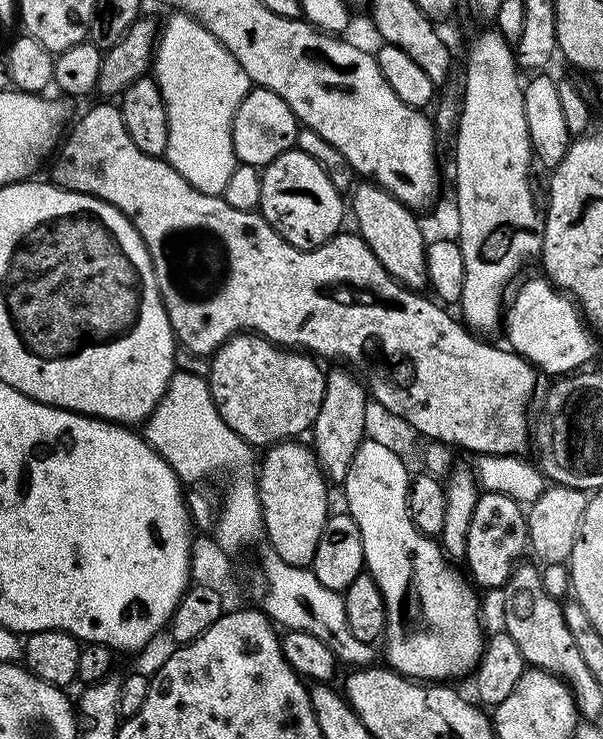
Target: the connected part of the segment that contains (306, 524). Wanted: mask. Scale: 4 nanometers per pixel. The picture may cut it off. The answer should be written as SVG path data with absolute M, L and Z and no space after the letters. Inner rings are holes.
M295 439L286 440L271 445L264 456L264 461L258 464L258 487L260 490L260 512L264 516L263 531L268 532L271 551L282 558L282 562L293 564L299 568L311 565L314 550L318 546L318 538L322 538L322 526L326 526L330 515L328 509L329 481L316 460L316 453L307 443L297 442Z

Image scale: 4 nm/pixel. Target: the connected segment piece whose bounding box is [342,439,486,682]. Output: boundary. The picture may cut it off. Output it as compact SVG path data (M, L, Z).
M365 439L358 446L358 450L354 454L354 462L350 462L350 470L346 474L344 481L342 481L344 500L348 503L346 511L348 515L354 518L354 522L358 522L358 534L362 534L362 550L364 551L364 566L367 575L372 576L378 586L378 590L382 590L382 598L386 606L386 622L388 623L386 635L382 640L384 652L388 655L388 660L386 660L387 667L393 668L396 672L407 676L409 680L417 682L456 682L452 680L466 675L467 672L469 675L475 669L477 662L480 661L480 653L484 650L486 636L485 633L480 633L480 604L476 601L477 589L473 587L469 577L463 571L460 573L456 569L459 567L453 566L450 563L448 557L444 555L444 549L440 547L439 543L433 537L419 532L414 526L414 522L408 513L409 483L410 474L406 470L406 467L403 466L402 458L398 454L394 454L388 447L383 447L380 443Z

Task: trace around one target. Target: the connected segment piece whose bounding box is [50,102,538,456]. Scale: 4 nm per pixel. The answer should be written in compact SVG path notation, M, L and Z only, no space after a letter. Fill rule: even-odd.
M100 102L104 104L96 104L92 109L89 110L88 113L85 114L84 117L81 118L80 121L77 122L76 125L72 128L72 133L67 136L66 139L59 145L58 151L55 153L54 159L56 161L52 164L52 176L50 176L51 183L62 187L69 188L72 192L84 192L88 196L96 196L100 200L105 200L108 204L112 204L117 210L120 211L123 216L130 221L130 223L138 230L138 234L142 238L142 242L146 246L146 250L150 254L150 258L152 259L152 265L154 266L154 274L156 275L156 281L158 282L158 290L160 291L160 297L162 298L162 302L164 303L164 309L166 310L166 314L170 318L170 326L172 327L172 333L175 334L179 347L181 349L184 348L188 352L193 352L196 356L204 356L204 358L211 357L213 352L216 352L220 349L231 336L237 335L237 333L242 332L251 332L258 336L264 336L271 342L271 344L279 344L280 347L286 348L289 350L303 350L313 357L321 358L320 356L325 356L328 360L336 360L332 362L339 362L341 365L347 366L351 371L362 374L363 379L366 381L367 391L370 393L371 399L377 400L382 404L382 406L386 406L386 409L390 410L393 414L398 414L399 418L404 418L406 422L410 424L414 428L416 432L419 433L421 437L425 441L435 442L440 445L445 446L453 446L452 444L457 444L460 448L465 448L468 452L474 452L473 454L479 454L481 456L484 455L504 455L504 456L515 456L517 454L523 453L522 450L525 447L526 449L530 444L530 408L528 412L528 403L532 400L532 395L536 392L536 376L538 377L537 369L533 368L532 364L528 360L523 360L517 352L509 350L507 347L501 346L501 348L495 348L492 344L487 344L487 339L481 338L479 335L473 334L459 319L456 320L451 316L449 309L447 307L441 306L435 299L429 298L427 300L426 297L420 296L419 291L413 290L411 288L405 288L404 285L400 284L391 274L386 270L386 266L382 266L382 262L378 262L378 258L374 254L374 250L370 250L370 246L366 243L359 234L352 234L352 236L344 236L345 234L337 234L332 237L332 239L327 240L325 244L322 246L318 246L317 248L309 248L307 250L302 248L295 248L293 244L290 242L286 242L283 238L280 237L279 234L276 233L275 230L272 229L270 225L268 225L268 221L264 219L263 216L260 215L259 211L247 212L246 210L234 210L234 206L230 206L230 202L226 202L223 198L223 195L211 196L210 194L206 194L205 192L200 192L196 188L192 188L190 186L190 182L186 182L186 178L182 178L182 174L178 174L178 170L174 170L171 164L168 163L167 159L161 158L159 156L151 156L150 154L142 154L142 150L138 150L138 146L134 146L134 142L130 142L130 134L126 130L126 126L124 125L124 119L122 118L122 114L120 113L119 107L115 103L112 102Z

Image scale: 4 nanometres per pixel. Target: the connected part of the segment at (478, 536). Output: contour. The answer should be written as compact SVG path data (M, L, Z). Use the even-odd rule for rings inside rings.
M481 491L474 506L474 518L470 518L470 534L466 538L464 555L471 579L481 589L503 589L512 569L523 557L520 555L526 552L528 547L528 518L522 504L514 498L507 497L506 494Z

